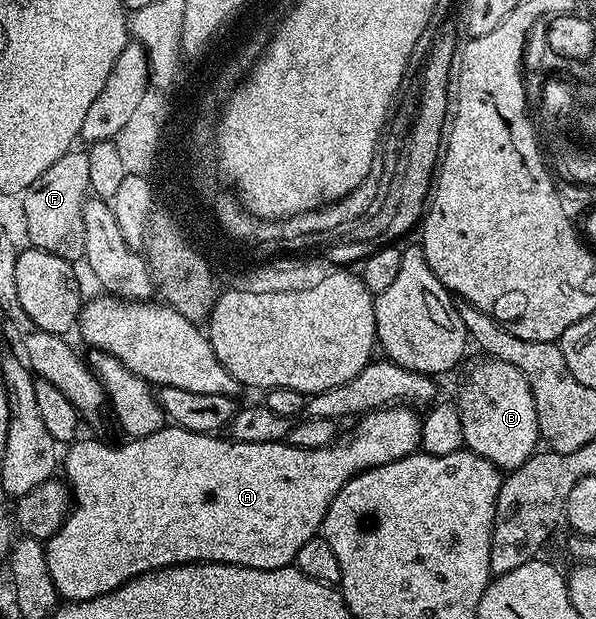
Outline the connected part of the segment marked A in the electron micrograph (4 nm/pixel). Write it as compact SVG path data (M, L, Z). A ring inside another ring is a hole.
M404 404L390 405L387 409L375 409L372 413L364 414L356 422L357 425L349 434L338 436L324 445L321 449L300 449L285 441L271 443L243 443L226 439L221 435L196 433L181 429L177 425L155 431L155 435L135 437L122 440L122 445L108 445L105 441L81 441L77 439L63 453L64 480L69 486L72 508L69 516L61 524L57 534L50 537L45 545L47 567L51 571L51 579L55 583L58 594L66 602L76 603L95 599L99 595L107 595L120 585L126 585L140 573L151 573L155 569L166 569L172 565L196 565L202 561L222 561L228 565L242 565L252 569L284 569L292 566L299 555L299 547L307 543L307 539L318 536L323 519L327 515L327 507L331 507L331 499L340 491L356 473L364 469L374 469L383 463L391 463L395 459L403 459L407 455L418 452L421 443L421 417L412 408Z

